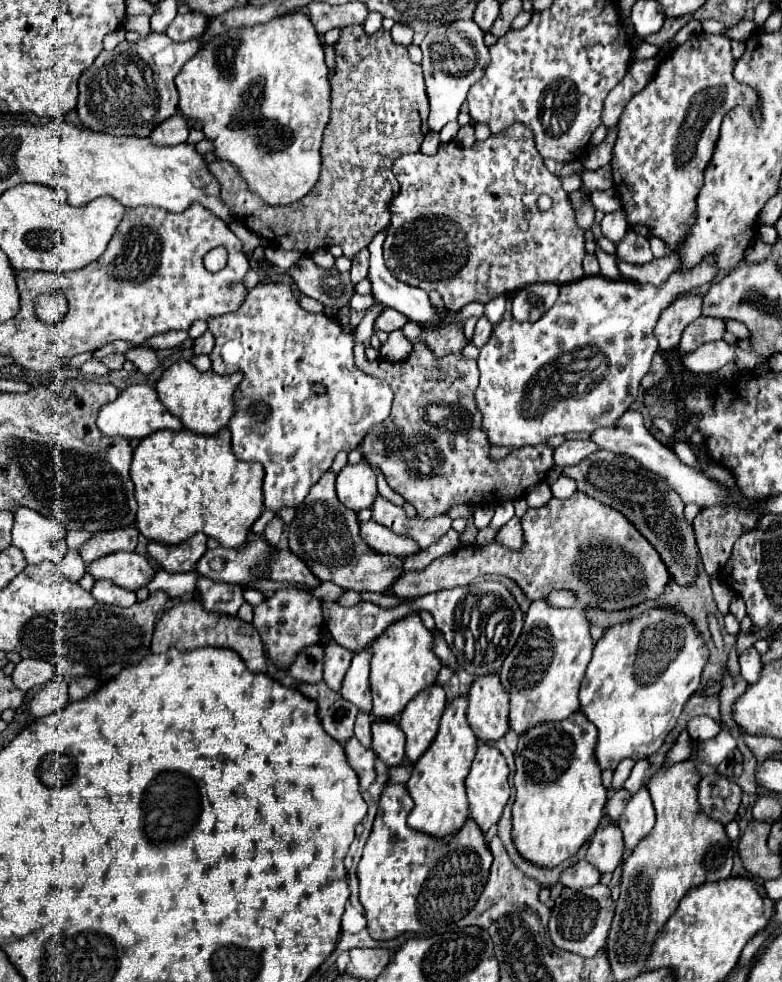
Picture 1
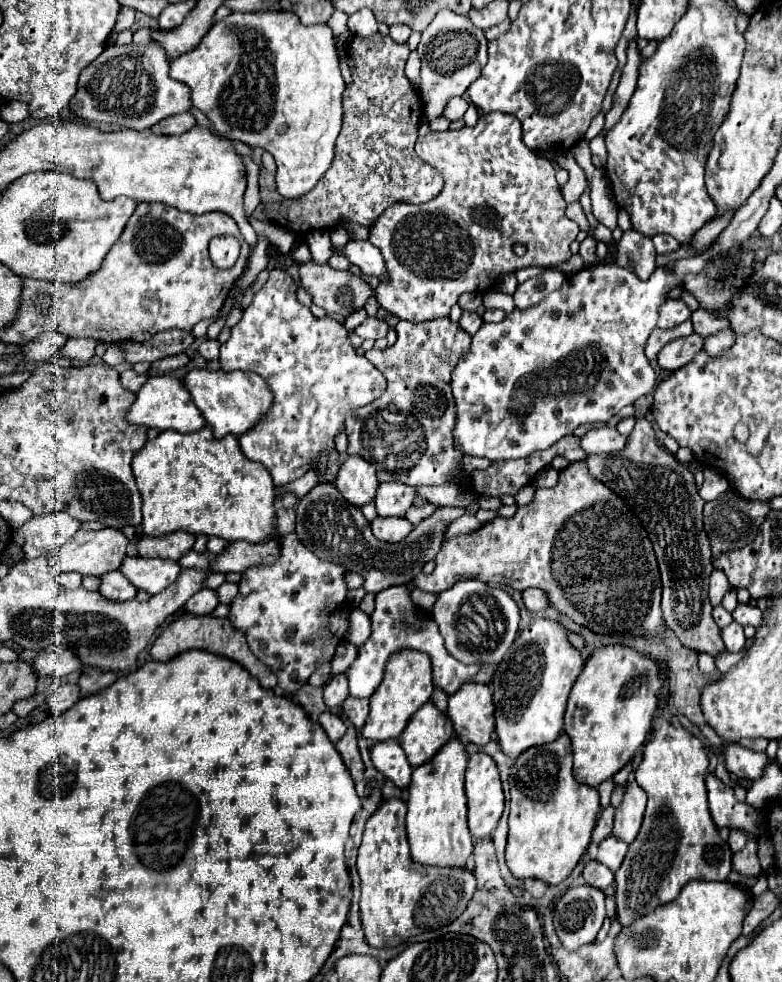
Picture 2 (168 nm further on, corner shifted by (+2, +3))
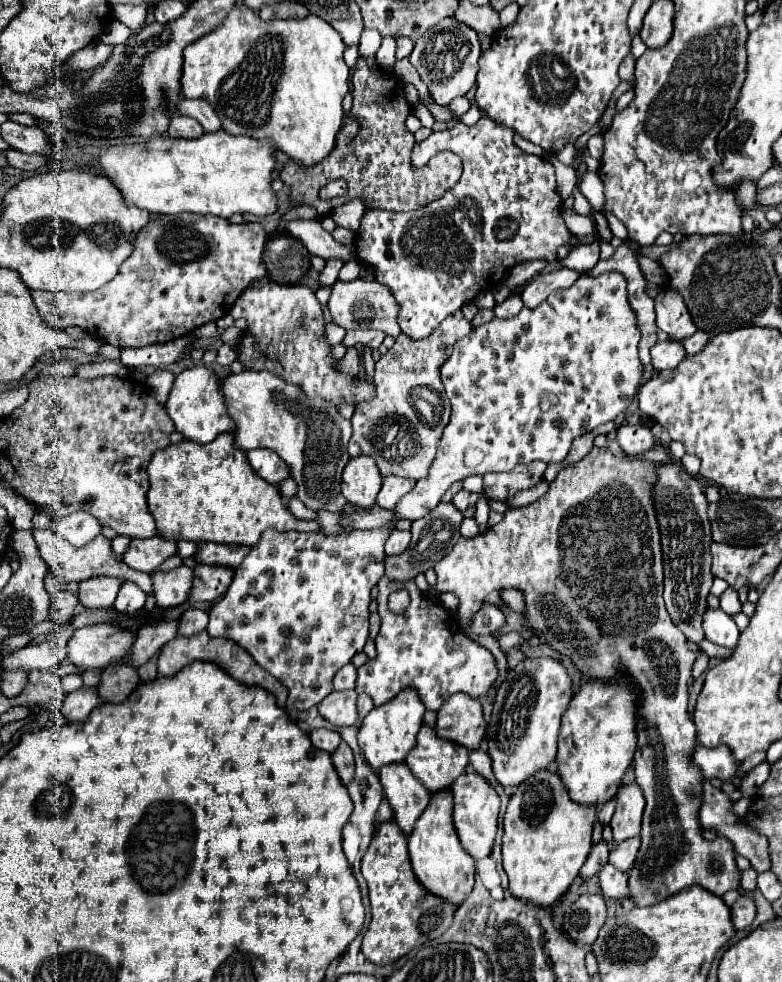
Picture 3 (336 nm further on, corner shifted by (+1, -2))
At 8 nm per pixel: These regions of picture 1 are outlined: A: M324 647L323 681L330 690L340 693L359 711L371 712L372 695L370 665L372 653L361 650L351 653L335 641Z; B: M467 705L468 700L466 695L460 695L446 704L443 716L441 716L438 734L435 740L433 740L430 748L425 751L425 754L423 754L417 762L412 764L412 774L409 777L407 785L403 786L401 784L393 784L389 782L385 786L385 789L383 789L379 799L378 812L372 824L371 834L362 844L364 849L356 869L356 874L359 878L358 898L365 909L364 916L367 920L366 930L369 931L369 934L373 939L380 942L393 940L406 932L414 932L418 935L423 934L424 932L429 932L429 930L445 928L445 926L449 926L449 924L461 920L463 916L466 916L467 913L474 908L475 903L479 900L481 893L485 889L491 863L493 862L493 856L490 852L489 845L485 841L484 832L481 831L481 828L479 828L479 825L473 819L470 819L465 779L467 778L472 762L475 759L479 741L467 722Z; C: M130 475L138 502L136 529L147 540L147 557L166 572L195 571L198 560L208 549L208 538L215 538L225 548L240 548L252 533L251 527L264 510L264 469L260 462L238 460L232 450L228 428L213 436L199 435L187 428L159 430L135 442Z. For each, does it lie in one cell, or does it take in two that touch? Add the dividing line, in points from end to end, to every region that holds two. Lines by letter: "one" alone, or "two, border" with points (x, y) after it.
A: two, border (354, 653), (339, 688), (340, 692)
B: two, border (406, 786), (413, 803), (406, 820), (410, 827), (441, 838), (455, 833), (469, 818)
C: two, border (208, 537), (202, 531), (198, 531), (180, 543), (168, 544), (159, 541), (149, 541)

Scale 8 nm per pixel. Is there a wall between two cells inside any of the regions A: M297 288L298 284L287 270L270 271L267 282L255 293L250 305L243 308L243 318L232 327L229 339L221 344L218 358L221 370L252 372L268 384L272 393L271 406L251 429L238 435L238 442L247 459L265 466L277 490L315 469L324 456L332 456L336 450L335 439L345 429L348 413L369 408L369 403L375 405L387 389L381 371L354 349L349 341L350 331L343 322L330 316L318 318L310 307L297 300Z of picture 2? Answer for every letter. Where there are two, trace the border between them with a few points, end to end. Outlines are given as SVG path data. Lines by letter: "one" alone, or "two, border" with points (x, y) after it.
A: one

